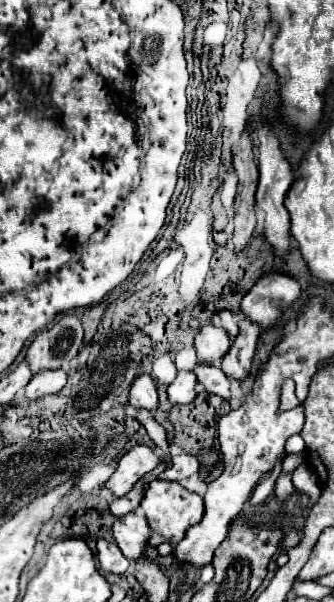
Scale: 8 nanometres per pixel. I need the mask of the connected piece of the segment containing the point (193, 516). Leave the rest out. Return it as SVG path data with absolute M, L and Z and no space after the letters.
M156 479L146 489L146 495L142 499L142 509L144 509L144 515L146 515L148 525L152 529L150 545L152 547L158 547L160 543L176 545L184 537L186 529L190 525L196 525L202 519L202 515L204 515L204 501L202 501L202 497L198 493L188 491L186 487L182 487L176 481Z

